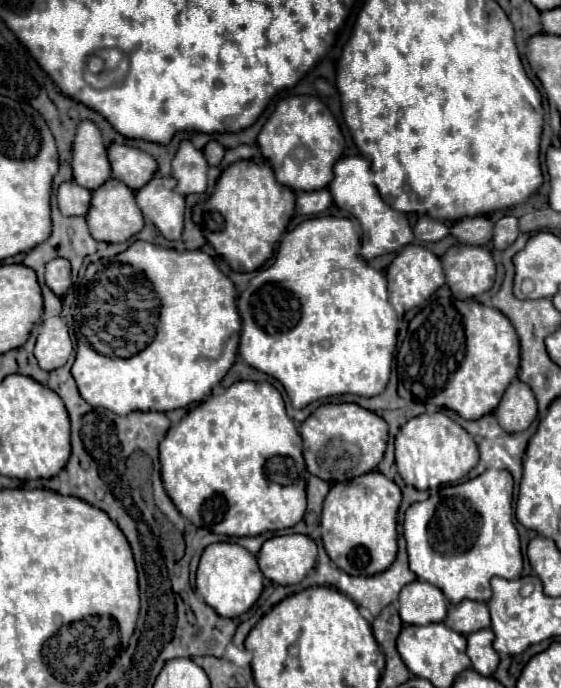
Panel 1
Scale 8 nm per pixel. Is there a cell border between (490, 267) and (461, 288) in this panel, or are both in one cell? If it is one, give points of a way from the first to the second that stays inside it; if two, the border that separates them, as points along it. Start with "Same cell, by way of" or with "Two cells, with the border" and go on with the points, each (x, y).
Same cell, by way of (476, 289)

